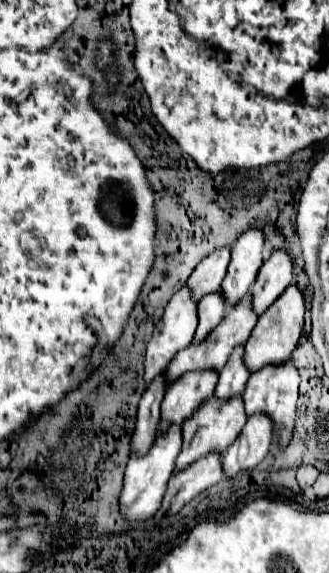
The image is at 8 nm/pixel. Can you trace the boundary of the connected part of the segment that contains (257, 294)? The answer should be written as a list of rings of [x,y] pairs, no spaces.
[[[282,247],[274,249],[264,261],[252,285],[252,307],[258,315],[262,315],[292,283],[292,267],[292,257]]]

